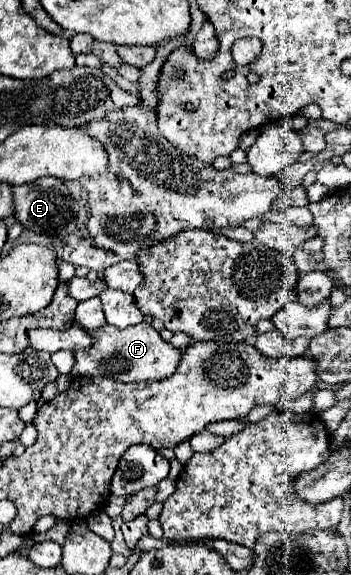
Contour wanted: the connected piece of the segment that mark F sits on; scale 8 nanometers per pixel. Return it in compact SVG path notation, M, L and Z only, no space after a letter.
M140 322L124 330L104 324L96 330L88 330L88 334L94 338L94 344L86 350L74 352L72 376L104 376L114 378L116 382L164 380L174 374L178 358L182 356L180 350L174 348L170 342L164 342L148 322Z

